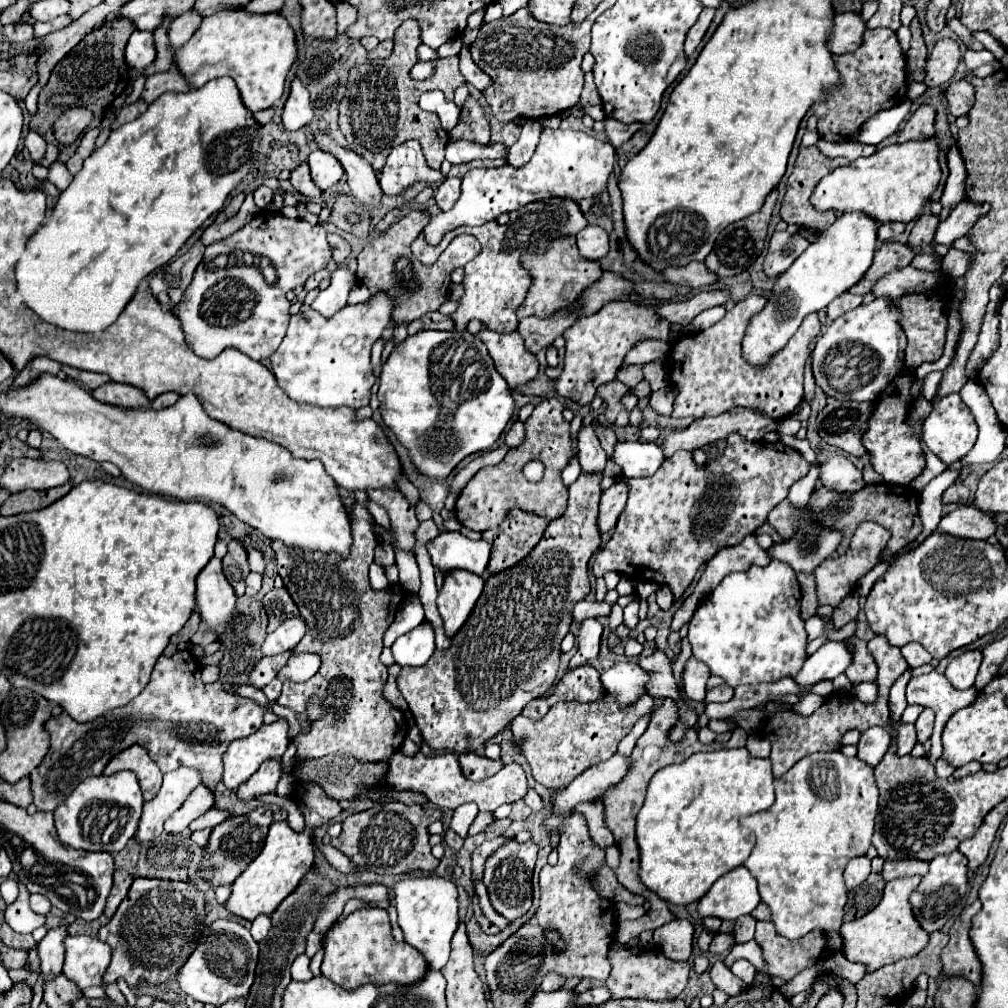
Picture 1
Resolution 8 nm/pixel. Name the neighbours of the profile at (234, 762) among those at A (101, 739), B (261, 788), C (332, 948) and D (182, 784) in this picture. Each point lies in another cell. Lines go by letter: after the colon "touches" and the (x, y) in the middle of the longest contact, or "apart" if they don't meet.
A: touches (230, 743)
B: touches (257, 770)
C: apart
D: apart

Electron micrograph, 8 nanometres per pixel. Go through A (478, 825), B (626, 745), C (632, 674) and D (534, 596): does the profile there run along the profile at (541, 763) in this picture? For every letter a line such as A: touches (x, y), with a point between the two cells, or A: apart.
A: apart
B: touches (630, 731)
C: touches (626, 707)
D: touches (513, 719)

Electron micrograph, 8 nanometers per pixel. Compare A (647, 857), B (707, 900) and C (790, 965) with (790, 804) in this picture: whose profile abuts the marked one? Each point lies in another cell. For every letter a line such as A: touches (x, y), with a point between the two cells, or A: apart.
A: touches (757, 812)
B: touches (755, 879)
C: touches (798, 937)

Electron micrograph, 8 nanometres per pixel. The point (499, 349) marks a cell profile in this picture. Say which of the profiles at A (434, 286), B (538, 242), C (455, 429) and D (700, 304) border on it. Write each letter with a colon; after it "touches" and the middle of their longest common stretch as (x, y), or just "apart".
A: apart
B: touches (497, 331)
C: touches (493, 362)
D: apart

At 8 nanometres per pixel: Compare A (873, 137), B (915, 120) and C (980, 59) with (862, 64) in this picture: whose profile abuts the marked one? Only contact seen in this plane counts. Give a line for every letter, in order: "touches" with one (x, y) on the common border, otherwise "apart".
A: touches (875, 114)
B: apart
C: apart

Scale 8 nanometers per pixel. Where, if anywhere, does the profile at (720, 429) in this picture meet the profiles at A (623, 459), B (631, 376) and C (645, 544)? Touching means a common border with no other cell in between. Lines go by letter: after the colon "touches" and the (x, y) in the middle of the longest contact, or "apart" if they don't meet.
A: touches (663, 450)
B: apart
C: touches (743, 436)

